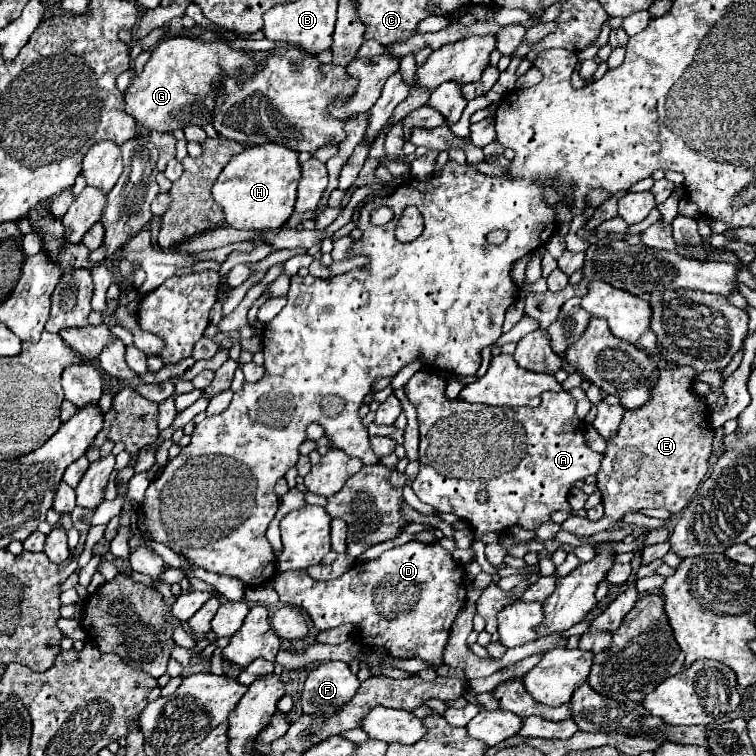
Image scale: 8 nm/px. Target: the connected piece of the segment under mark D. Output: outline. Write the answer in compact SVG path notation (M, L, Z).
M418 540L386 550L370 562L356 562L336 580L314 580L306 570L276 572L274 590L278 592L280 602L304 608L318 630L330 630L340 624L354 624L362 632L366 646L384 648L394 658L420 658L434 666L442 666L442 650L448 642L450 626L466 604L466 578L462 564L458 564L438 542L424 544Z

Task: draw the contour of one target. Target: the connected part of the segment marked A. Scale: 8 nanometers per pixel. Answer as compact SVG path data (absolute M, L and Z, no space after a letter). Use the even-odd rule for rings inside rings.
M416 372L408 384L404 386L406 390L406 396L408 400L414 404L416 412L418 412L418 422L420 422L420 472L416 476L416 480L412 482L412 490L414 494L434 506L440 514L442 512L450 512L450 514L456 514L460 516L462 520L466 520L474 532L478 534L486 534L486 532L506 532L510 530L512 526L520 526L524 530L536 530L542 522L548 522L550 520L550 514L552 512L558 512L558 510L564 510L564 512L570 512L570 504L568 504L568 494L572 490L572 482L576 480L582 480L582 478L588 478L590 474L596 474L598 468L600 468L600 462L602 462L602 454L596 454L588 448L586 444L586 438L584 438L584 432L586 432L586 424L582 420L578 420L576 416L576 402L574 398L566 392L566 390L560 390L560 392L546 392L546 396L542 396L542 404L538 408L498 408L498 406L484 406L484 404L470 404L466 400L450 400L446 398L446 380L442 380L436 372ZM480 488L488 488L488 494L490 494L490 500L488 504L480 504L476 500L476 494Z

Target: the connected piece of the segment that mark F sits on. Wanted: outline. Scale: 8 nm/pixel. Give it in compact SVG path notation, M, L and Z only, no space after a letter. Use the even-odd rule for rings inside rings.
M326 662L306 678L300 698L302 714L332 716L358 692L360 680L350 672L346 662Z

